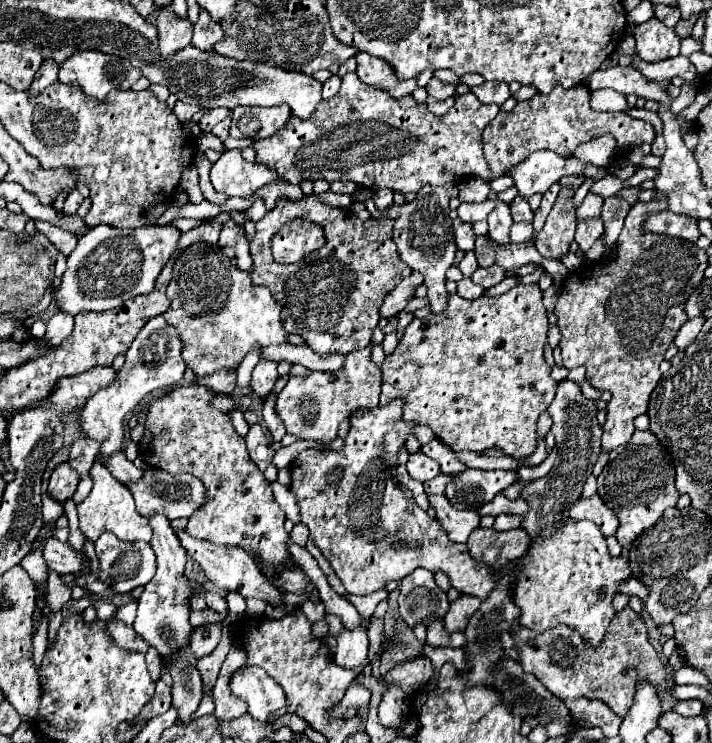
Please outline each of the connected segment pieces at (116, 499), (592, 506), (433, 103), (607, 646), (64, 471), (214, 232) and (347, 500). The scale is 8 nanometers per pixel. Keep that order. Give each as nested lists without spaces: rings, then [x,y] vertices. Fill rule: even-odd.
[[[93,463],[91,469],[91,479],[93,479],[93,489],[89,493],[89,497],[77,505],[79,511],[79,525],[81,531],[87,539],[97,541],[101,533],[111,531],[115,533],[119,539],[123,541],[149,541],[153,535],[153,529],[149,529],[149,521],[147,517],[139,515],[135,509],[135,501],[133,495],[129,493],[129,489],[125,485],[121,485],[101,463]]]
[[[593,495],[589,499],[583,499],[579,497],[573,505],[571,505],[570,517],[577,520],[589,520],[593,521],[601,533],[605,537],[609,535],[615,535],[617,531],[617,517],[615,513],[601,501],[599,495]]]
[[[427,97],[427,107],[431,109],[433,115],[445,115],[445,113],[453,107],[453,103],[455,103],[453,97],[449,97],[449,99],[445,99],[445,101],[437,101],[437,99],[433,99],[433,97]]]
[[[631,607],[619,611],[607,629],[607,635],[599,649],[593,649],[575,629],[553,627],[545,633],[535,633],[519,623],[513,623],[509,633],[515,639],[515,649],[519,651],[519,663],[525,673],[533,673],[555,697],[559,699],[601,699],[619,717],[625,717],[635,695],[635,679],[645,677],[653,685],[667,685],[667,669],[659,661],[657,651],[647,641],[647,627],[635,615]]]
[[[61,463],[61,465],[57,465],[57,469],[55,469],[53,475],[51,475],[47,493],[49,493],[51,497],[55,497],[57,501],[65,503],[69,497],[73,497],[77,485],[79,485],[79,475],[77,475],[77,471],[75,471],[69,463]]]
[[[203,223],[203,225],[183,233],[179,239],[179,251],[187,249],[193,243],[217,243],[221,227],[223,227],[221,223]]]
[[[391,401],[385,407],[377,409],[357,409],[353,419],[349,421],[349,433],[343,439],[345,445],[339,451],[321,451],[321,449],[305,449],[301,451],[289,465],[291,469],[291,491],[299,499],[301,521],[309,527],[309,533],[321,553],[329,559],[337,577],[345,585],[345,589],[353,595],[367,595],[383,589],[389,581],[401,581],[417,567],[425,567],[429,571],[443,571],[451,585],[465,595],[473,595],[479,599],[489,597],[489,593],[497,587],[503,571],[487,567],[471,559],[465,543],[453,543],[441,523],[435,517],[429,517],[413,499],[411,491],[403,487],[395,479],[395,469],[399,465],[399,451],[405,447],[405,441],[415,435],[421,445],[433,439],[433,431],[419,423],[403,421],[403,405],[401,401]]]

